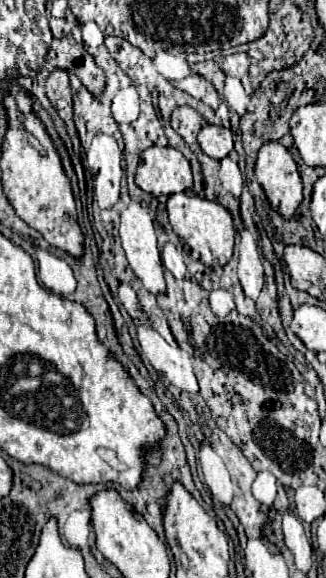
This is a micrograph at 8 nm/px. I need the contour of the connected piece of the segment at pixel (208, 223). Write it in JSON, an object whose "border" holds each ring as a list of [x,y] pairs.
{"border":[[[193,192],[171,194],[167,204],[167,216],[173,232],[185,242],[193,252],[199,254],[199,260],[209,268],[223,268],[233,256],[233,242],[235,242],[235,228],[231,214],[217,202],[209,202],[199,198]]]}

